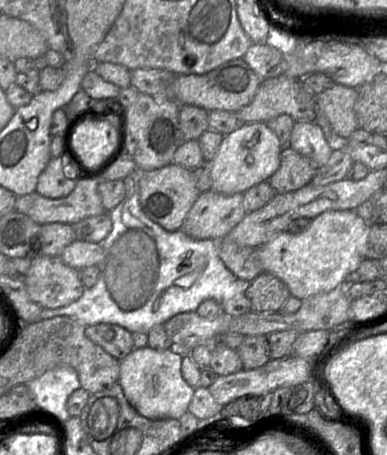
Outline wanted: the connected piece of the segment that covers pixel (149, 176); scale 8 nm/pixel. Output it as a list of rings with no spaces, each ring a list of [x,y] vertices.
[[[171,163],[159,169],[141,172],[139,194],[141,208],[149,219],[168,231],[177,231],[180,230],[200,191],[196,186],[192,170]]]

